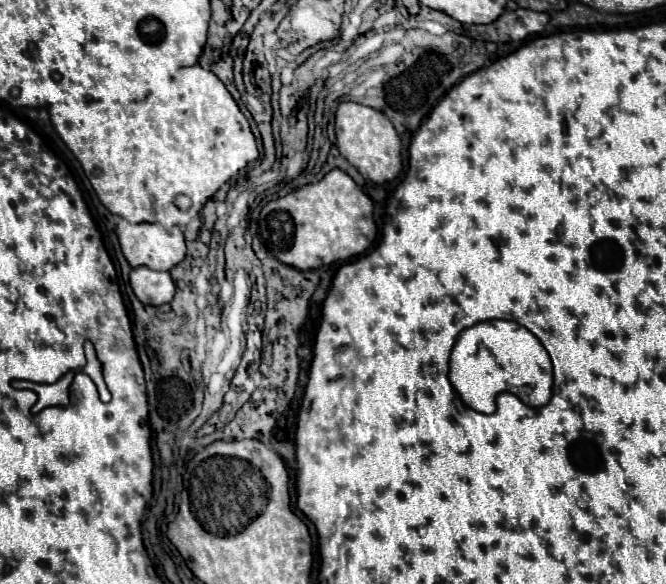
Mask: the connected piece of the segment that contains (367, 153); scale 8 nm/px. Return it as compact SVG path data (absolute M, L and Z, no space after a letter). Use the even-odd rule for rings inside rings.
M341 102L335 114L335 134L341 156L371 182L385 184L401 172L401 140L383 112L355 102Z

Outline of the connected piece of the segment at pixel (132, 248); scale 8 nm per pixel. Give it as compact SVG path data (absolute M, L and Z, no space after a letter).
M127 220L117 222L117 238L123 250L123 256L131 264L131 268L137 266L149 266L151 270L165 270L169 272L173 266L177 266L185 258L185 238L179 228L165 230L163 226L155 224L129 224Z

